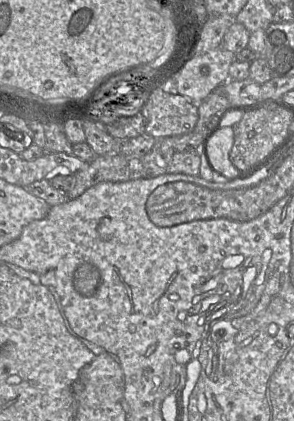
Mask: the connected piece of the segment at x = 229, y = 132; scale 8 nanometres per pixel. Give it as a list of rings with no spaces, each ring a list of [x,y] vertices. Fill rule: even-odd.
[[[224,125],[224,127],[219,127],[212,132],[201,148],[205,152],[211,167],[228,180],[242,177],[242,172],[239,171],[229,159],[233,144],[233,127],[231,127],[231,125]]]

